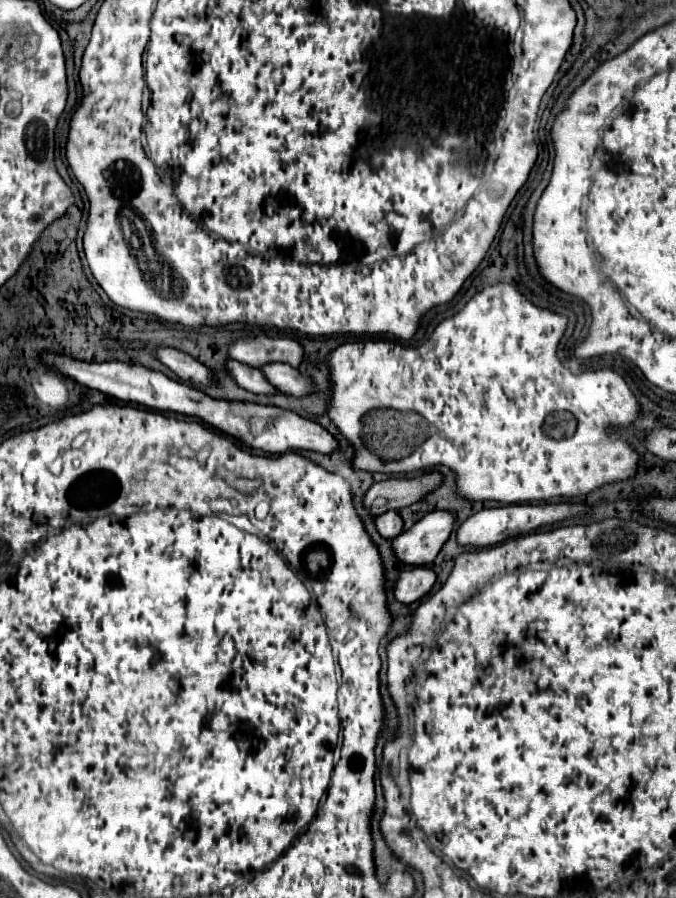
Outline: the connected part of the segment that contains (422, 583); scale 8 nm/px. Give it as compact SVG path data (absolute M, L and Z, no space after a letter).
M412 567L400 573L400 581L396 585L396 599L410 605L420 601L436 583L436 573L428 567Z

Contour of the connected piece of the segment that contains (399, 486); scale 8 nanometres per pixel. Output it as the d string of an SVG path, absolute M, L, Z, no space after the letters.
M424 473L414 479L386 479L374 483L364 497L364 505L374 511L374 515L382 515L384 511L398 511L402 507L414 505L440 487L444 481L442 473Z

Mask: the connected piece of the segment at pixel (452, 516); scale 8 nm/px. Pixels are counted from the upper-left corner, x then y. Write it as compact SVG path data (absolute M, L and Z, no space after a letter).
M432 511L424 515L412 529L400 533L392 547L400 561L410 565L428 565L436 559L456 525L456 513Z

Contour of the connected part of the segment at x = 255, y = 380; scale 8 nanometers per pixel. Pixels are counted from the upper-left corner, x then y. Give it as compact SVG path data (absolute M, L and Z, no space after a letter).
M228 361L228 371L230 371L230 375L234 377L234 381L240 387L244 387L244 389L248 389L252 393L260 393L260 395L276 395L276 393L280 393L274 385L268 383L262 369L256 369L256 367L238 363L238 361Z

